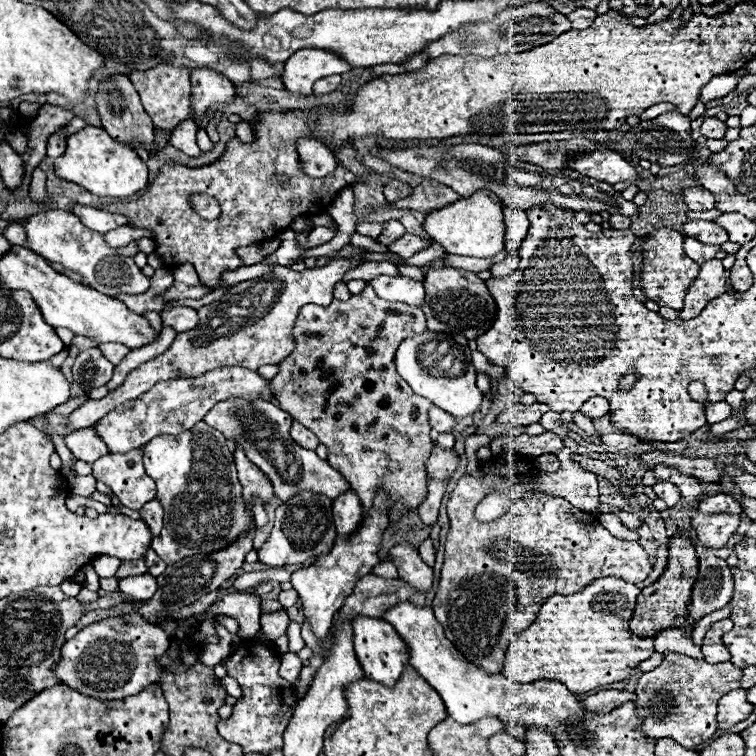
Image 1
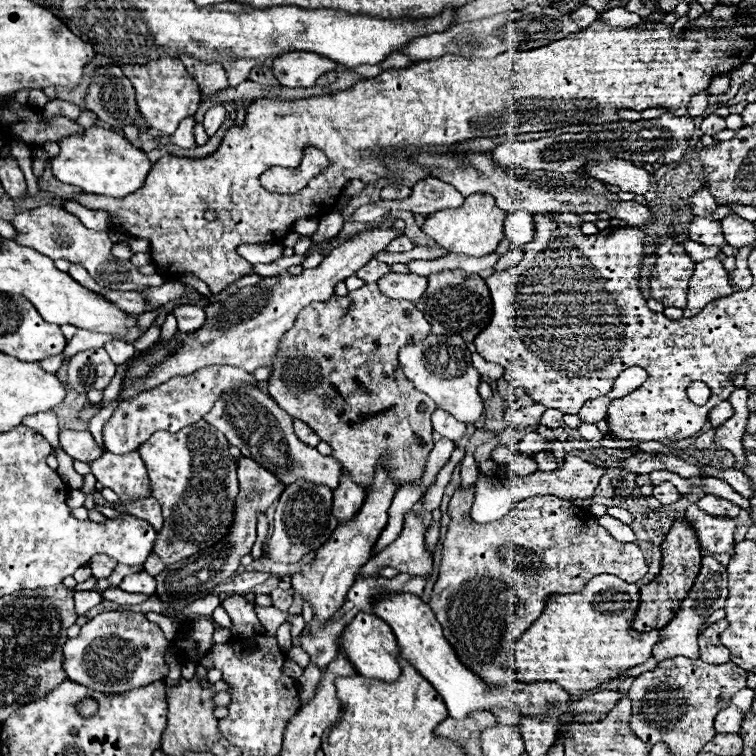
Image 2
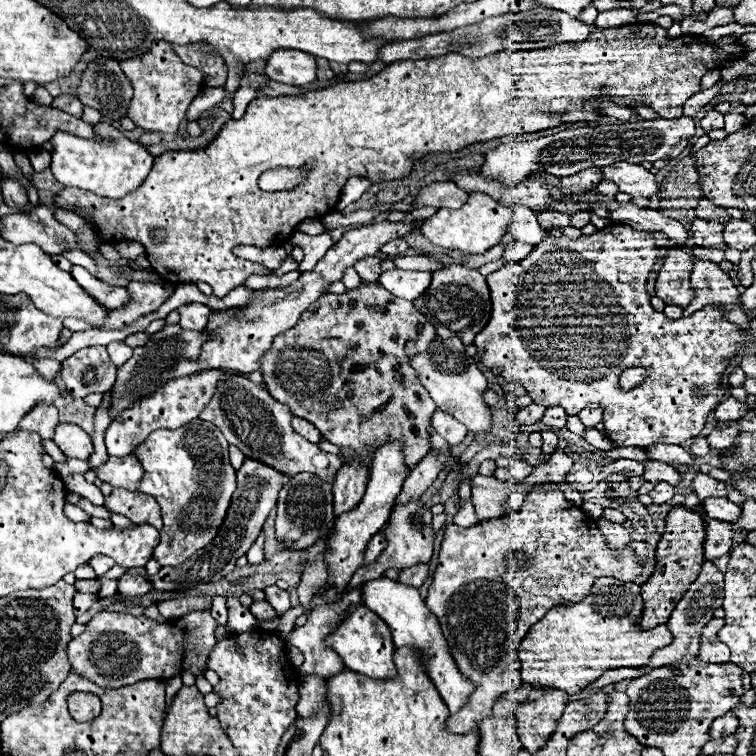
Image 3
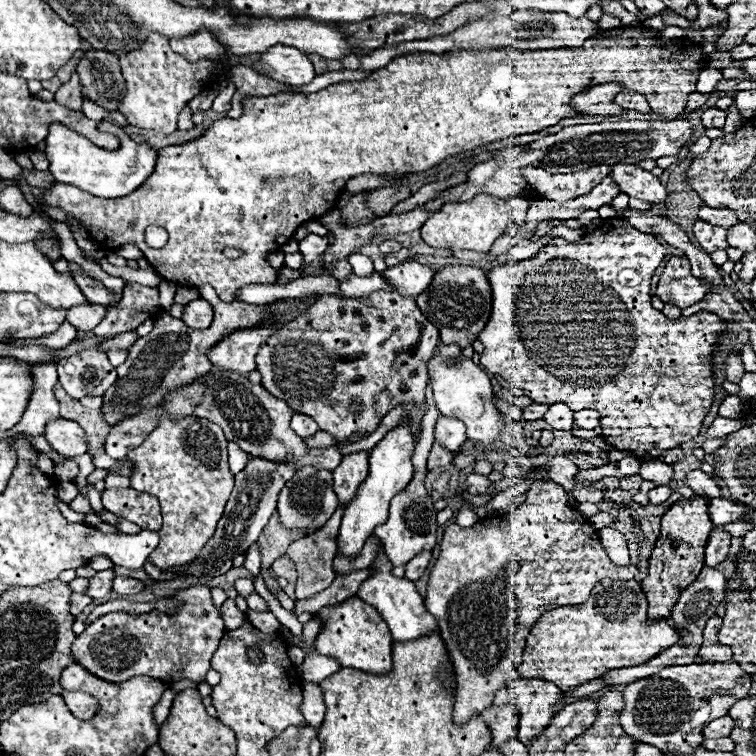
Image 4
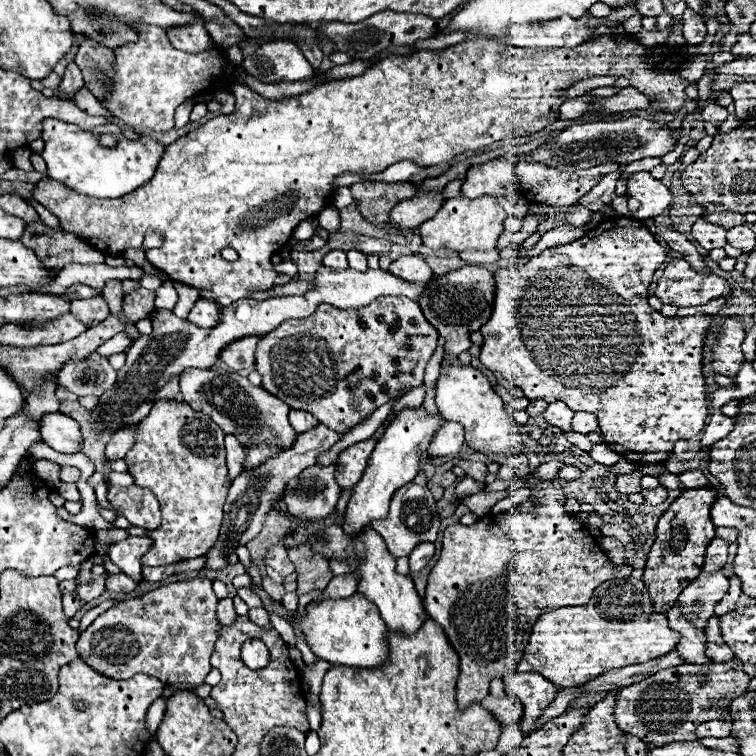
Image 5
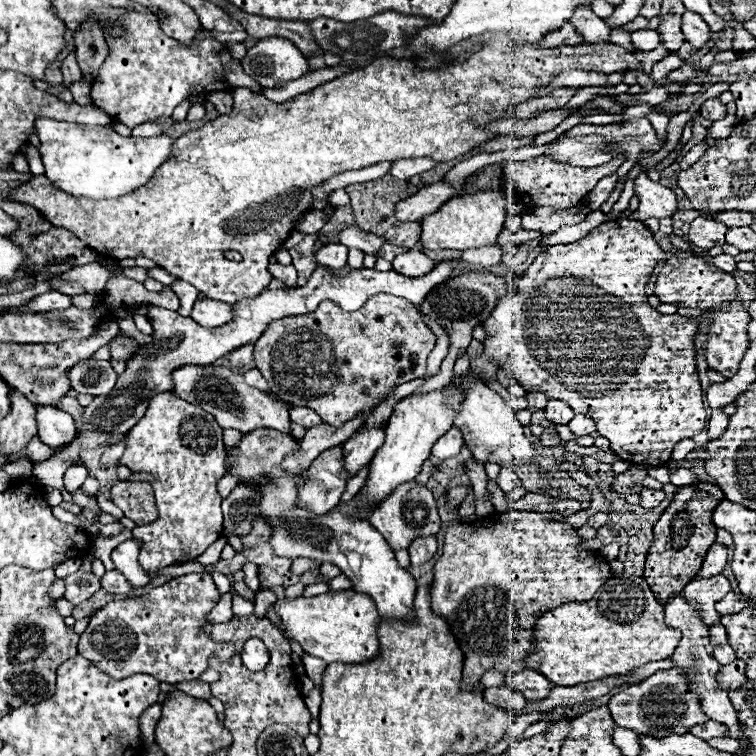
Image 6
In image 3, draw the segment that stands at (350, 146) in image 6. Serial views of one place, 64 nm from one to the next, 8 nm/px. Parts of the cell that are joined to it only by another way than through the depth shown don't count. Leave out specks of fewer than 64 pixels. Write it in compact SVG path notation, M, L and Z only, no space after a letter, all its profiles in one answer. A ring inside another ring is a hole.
M630 24L630 26L620 26L620 28L592 28L592 32L588 34L586 40L582 42L564 42L564 44L556 44L552 48L540 48L540 50L528 50L528 52L512 52L512 50L504 50L504 52L496 52L492 56L484 56L484 58L466 58L460 54L446 54L440 58L426 58L426 60L400 60L400 62L392 62L390 66L386 66L382 72L374 74L368 80L362 82L346 82L346 84L338 84L326 90L316 90L316 92L308 92L302 96L276 96L276 98L256 98L248 104L246 114L240 120L230 120L222 126L220 134L212 140L212 144L202 152L164 152L158 158L154 158L154 166L148 174L148 178L142 182L142 186L136 192L130 192L124 198L104 198L104 196L96 196L92 192L84 192L80 188L66 188L56 196L56 206L72 210L76 206L76 210L88 212L88 218L94 222L94 226L98 228L98 234L104 236L104 240L110 242L120 242L120 240L136 240L142 242L146 248L146 256L154 268L154 272L162 278L168 280L172 284L186 284L186 282L206 282L212 286L214 294L218 298L226 296L230 290L234 290L236 286L240 286L248 276L252 274L260 274L260 276L268 276L270 270L264 268L262 264L254 264L250 260L238 258L232 254L232 248L238 244L250 244L250 246L258 246L258 248L268 248L268 246L282 246L286 238L290 238L296 232L296 226L306 220L306 218L322 218L326 214L330 214L336 208L336 202L342 194L342 188L346 184L348 178L352 176L360 176L366 178L370 182L388 182L394 178L404 178L410 172L410 158L412 162L416 162L418 158L426 156L428 152L456 152L464 146L470 146L474 142L486 142L486 140L494 140L494 138L502 138L502 136L512 136L512 134L528 134L528 132L540 132L540 130L548 130L548 128L556 128L558 124L566 124L566 122L592 122L592 120L600 120L604 114L598 110L598 98L604 96L602 88L606 88L606 96L620 106L634 106L634 104L646 104L650 108L654 108L660 116L668 116L668 118L676 118L682 116L682 106L684 102L702 90L700 80L706 72L710 70L720 70L726 68L730 64L734 64L736 60L742 58L742 54L746 52L744 44L738 40L728 42L730 38L720 38L716 42L708 42L704 36L690 36L690 34L682 34L680 38L668 38L668 32L656 24ZM312 162L314 168L310 170L308 178L304 180L302 186L290 190L290 192L264 192L258 188L258 178L262 172L270 170L270 168L300 168L304 164ZM162 228L166 232L164 242L154 242L152 238L152 230Z

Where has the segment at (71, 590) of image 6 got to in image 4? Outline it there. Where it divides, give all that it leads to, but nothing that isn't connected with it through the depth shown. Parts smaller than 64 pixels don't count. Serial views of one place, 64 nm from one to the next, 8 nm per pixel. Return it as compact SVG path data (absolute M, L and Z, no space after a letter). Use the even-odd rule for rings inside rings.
M114 568L110 570L104 570L104 572L98 572L94 578L90 578L90 588L86 592L86 596L98 600L98 598L104 598L112 592L112 578L114 578Z

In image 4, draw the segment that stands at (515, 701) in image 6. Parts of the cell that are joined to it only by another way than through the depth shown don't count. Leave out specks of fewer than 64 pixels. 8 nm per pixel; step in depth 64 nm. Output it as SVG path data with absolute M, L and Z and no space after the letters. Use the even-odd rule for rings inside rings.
M508 704L502 708L490 706L486 708L482 718L490 728L490 736L492 736L488 752L502 752L502 746L516 734L516 728L518 728L520 718L516 714L516 706L514 704Z

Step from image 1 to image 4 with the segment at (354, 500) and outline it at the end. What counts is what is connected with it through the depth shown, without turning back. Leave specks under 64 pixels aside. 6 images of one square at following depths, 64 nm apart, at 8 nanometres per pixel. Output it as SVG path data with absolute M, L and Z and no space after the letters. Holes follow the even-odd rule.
M354 452L342 458L342 464L332 472L334 474L334 492L338 496L338 504L348 506L358 486L368 476L368 452Z

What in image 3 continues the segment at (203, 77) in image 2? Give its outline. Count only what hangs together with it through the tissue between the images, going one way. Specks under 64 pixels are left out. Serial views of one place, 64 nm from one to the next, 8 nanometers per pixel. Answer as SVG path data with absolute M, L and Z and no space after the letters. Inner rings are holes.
M208 44L174 46L174 52L182 58L184 64L194 66L202 72L206 88L220 88L226 84L226 64L218 54L212 54L208 50Z

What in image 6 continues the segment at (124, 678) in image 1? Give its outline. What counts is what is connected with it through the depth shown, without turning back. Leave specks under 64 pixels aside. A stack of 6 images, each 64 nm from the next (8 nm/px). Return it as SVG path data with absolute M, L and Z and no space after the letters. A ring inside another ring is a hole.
M186 574L170 580L164 586L150 590L138 598L116 600L100 608L92 618L84 634L80 634L78 654L88 658L96 668L106 672L112 678L128 678L134 674L150 674L160 682L178 684L184 680L198 680L202 672L208 670L208 658L216 650L216 642L204 632L204 624L208 624L208 614L220 600L220 592L214 586L210 574Z

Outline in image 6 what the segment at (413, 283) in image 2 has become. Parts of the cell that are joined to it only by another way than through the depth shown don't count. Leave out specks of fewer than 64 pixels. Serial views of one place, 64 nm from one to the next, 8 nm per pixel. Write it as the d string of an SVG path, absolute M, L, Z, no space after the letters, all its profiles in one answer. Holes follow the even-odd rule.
M406 252L406 254L398 254L394 260L392 260L392 270L402 274L402 276L408 276L408 278L420 278L420 276L426 276L430 274L434 268L434 262L422 254L422 252Z

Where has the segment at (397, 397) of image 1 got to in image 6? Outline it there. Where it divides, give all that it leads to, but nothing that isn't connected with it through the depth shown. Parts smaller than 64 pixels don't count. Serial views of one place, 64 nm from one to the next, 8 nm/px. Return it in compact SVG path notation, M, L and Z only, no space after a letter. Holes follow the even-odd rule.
M372 296L360 310L344 312L330 300L322 302L310 316L288 316L272 322L264 336L254 344L256 368L268 382L276 398L290 406L312 408L326 424L342 426L354 420L360 412L376 406L396 386L422 378L426 372L426 358L436 344L436 336L424 324L418 306L396 296Z

